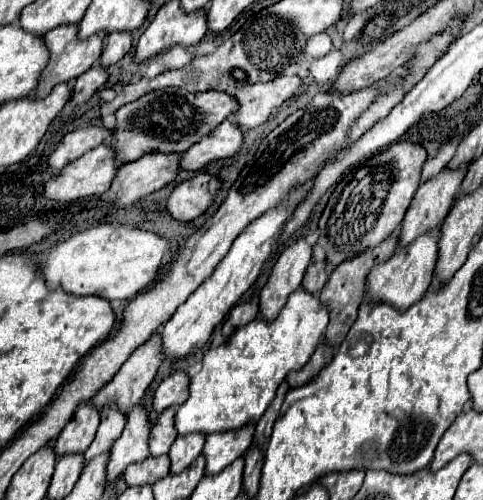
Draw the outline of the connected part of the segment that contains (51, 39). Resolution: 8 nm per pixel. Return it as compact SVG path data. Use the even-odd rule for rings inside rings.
M75 23L73 25L61 25L61 27L57 27L57 29L53 29L45 35L45 43L51 51L51 59L49 59L49 65L45 67L41 79L39 79L35 97L47 97L55 85L77 79L79 75L83 75L87 69L91 69L99 61L99 57L103 53L103 45L105 45L103 41L105 41L107 33L101 31L97 35L91 35L89 39L79 39L77 27L79 27L79 23L77 25Z

